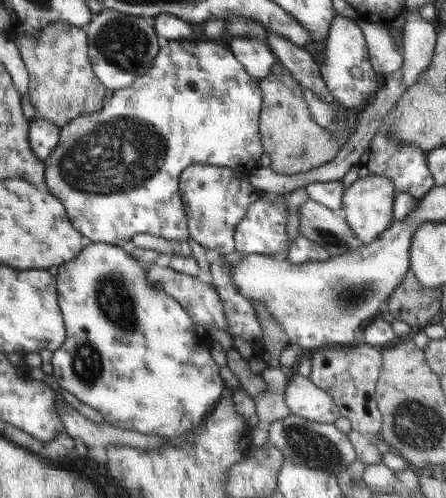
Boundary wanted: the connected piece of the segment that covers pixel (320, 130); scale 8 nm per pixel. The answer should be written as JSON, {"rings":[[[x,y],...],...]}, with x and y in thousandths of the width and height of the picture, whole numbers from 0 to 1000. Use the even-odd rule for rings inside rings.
{"rings":[[[621,120],[608,147],[581,161],[590,185],[587,295],[605,315],[605,337],[617,347],[661,351],[729,333],[758,311],[765,299],[756,277],[724,241],[702,239],[686,205],[684,177]]]}

